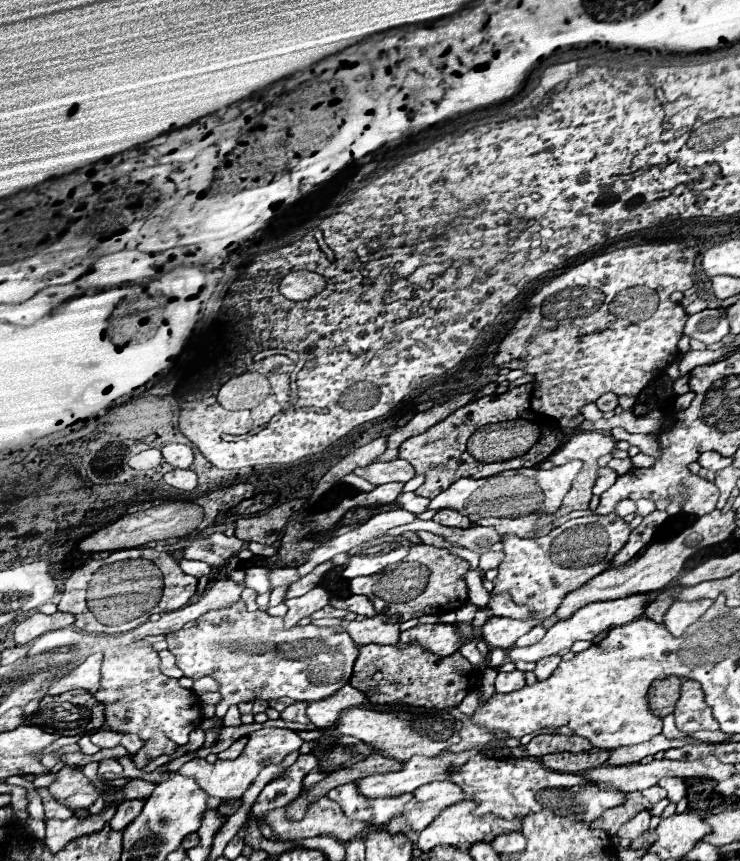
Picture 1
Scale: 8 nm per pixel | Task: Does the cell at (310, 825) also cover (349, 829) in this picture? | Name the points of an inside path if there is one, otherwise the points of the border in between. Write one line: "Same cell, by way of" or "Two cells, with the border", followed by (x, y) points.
Same cell, by way of (330, 826)

